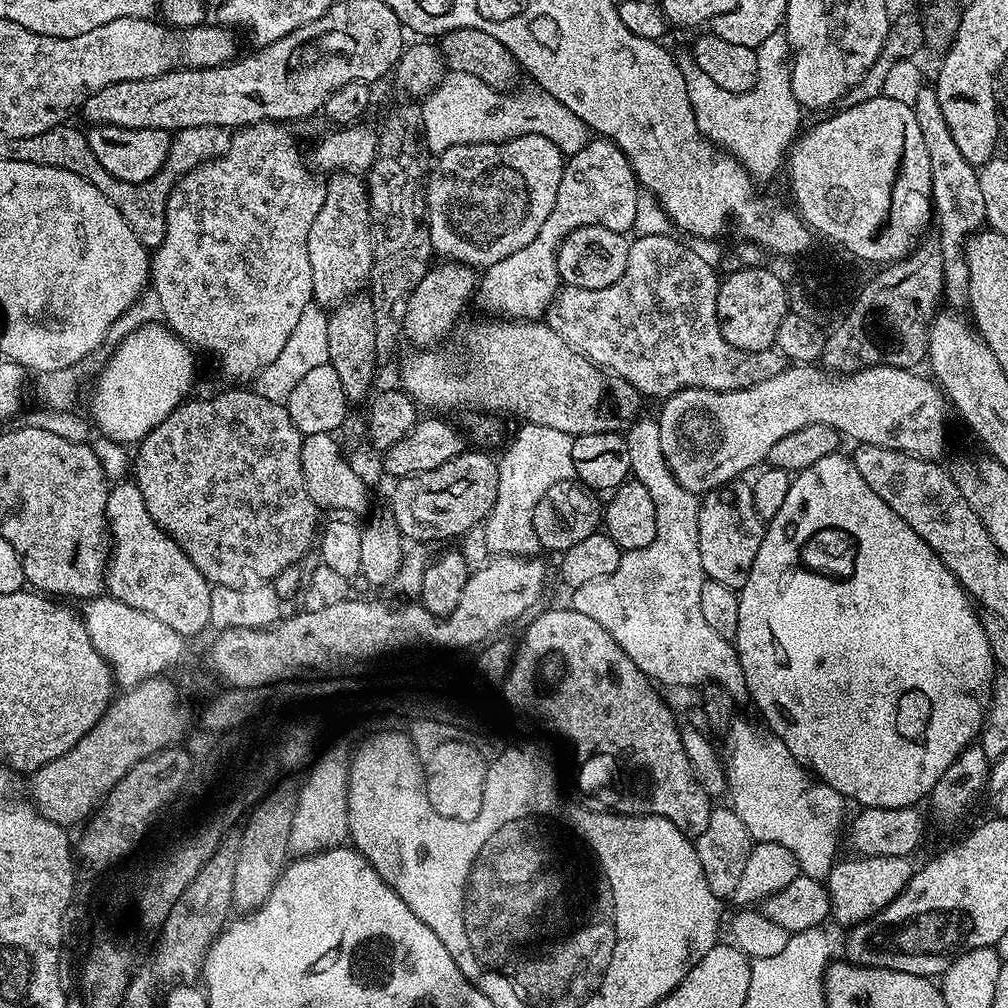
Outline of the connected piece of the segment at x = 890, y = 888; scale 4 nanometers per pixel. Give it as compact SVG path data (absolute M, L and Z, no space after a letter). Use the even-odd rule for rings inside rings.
M876 855L852 859L856 860L837 861L824 880L831 902L831 919L845 928L856 927L884 909L905 888L915 872L913 861L905 856Z

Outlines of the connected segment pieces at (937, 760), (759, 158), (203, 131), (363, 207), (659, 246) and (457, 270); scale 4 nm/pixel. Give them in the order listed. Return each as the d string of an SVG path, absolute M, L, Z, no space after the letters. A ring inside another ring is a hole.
M835 452L791 477L786 500L777 516L767 521L764 541L758 546L746 586L739 589L738 595L738 634L734 647L750 700L764 715L763 723L784 743L793 758L849 801L857 800L857 805L865 808L919 805L919 800L923 796L925 799L938 778L942 778L952 758L977 739L986 715L980 695L984 687L986 692L988 675L994 672L992 651L986 642L984 627L980 625L980 616L972 609L973 601L956 581L956 575L940 560L940 555L866 486L866 478L858 474L858 466L854 466L847 455Z
M787 31L770 34L755 51L758 75L748 92L731 93L722 89L693 62L685 63L683 69L690 106L700 133L723 151L732 153L753 181L761 182L774 179L776 171L785 167L786 157L801 131L802 109L792 89Z
M198 126L197 128L181 128L171 137L168 157L160 171L149 180L141 184L131 184L125 180L114 178L107 172L104 182L96 187L106 194L106 198L126 218L126 226L134 230L134 234L143 242L145 248L154 250L162 242L166 234L166 210L168 209L168 195L172 187L188 172L207 165L209 162L220 159L228 154L232 144L233 133L218 126Z
M336 174L327 181L322 210L310 226L308 253L312 298L320 308L332 310L353 299L372 275L372 225L365 181L359 175Z
M637 235L635 239L629 243L628 257L626 258L626 270L622 274L622 278L618 278L618 282L614 282L610 286L606 286L602 290L586 290L578 286L570 286L564 284L557 291L556 296L552 299L546 313L546 322L564 341L575 348L577 352L591 360L593 364L600 365L601 368L607 370L613 376L620 376L627 380L629 384L633 384L636 391L641 397L660 396L659 398L667 398L676 392L681 392L684 388L705 388L706 390L746 390L750 386L758 386L758 382L766 382L766 378L774 378L774 374L783 372L786 367L786 357L779 352L767 348L761 352L743 352L734 346L730 346L730 342L726 342L726 338L722 338L722 330L718 322L718 314L716 313L716 299L718 298L718 290L720 289L720 280L716 272L712 269L713 265L702 259L693 248L687 243L679 244L675 240L675 235L667 236L641 236Z
M440 262L429 267L428 273L414 286L414 294L410 294L410 306L406 306L404 319L404 336L412 339L422 350L431 349L439 340L448 336L448 331L456 324L456 319L464 312L468 299L478 292L478 272L470 264Z

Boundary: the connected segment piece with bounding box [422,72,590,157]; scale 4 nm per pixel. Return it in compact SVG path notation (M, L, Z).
M452 72L445 75L439 87L433 90L422 104L429 153L439 154L445 152L447 148L459 144L501 144L504 140L513 140L519 136L541 136L554 142L554 146L558 146L558 150L563 152L565 157L570 157L578 150L582 150L582 146L588 143L590 130L582 122L582 118L578 118L578 114L566 110L566 106L562 106L562 102L558 102L547 94L539 94L540 96L512 95L516 94L495 92L490 86L486 86L486 82L478 82L478 78L474 78L470 74Z

